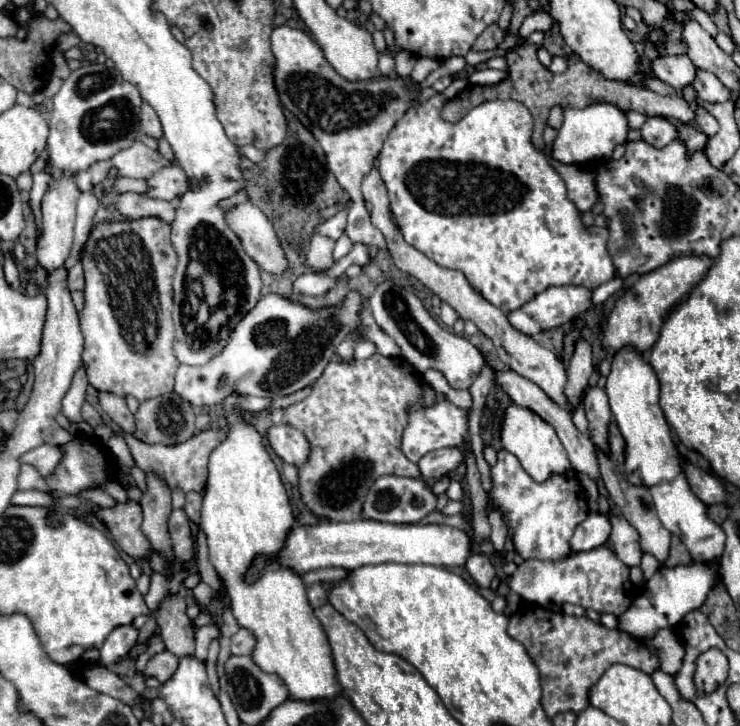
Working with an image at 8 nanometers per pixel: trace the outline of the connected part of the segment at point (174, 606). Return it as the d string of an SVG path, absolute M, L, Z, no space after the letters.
M171 596L161 602L159 610L155 612L155 620L169 652L173 652L177 658L195 654L195 628L185 614L185 602L181 596Z

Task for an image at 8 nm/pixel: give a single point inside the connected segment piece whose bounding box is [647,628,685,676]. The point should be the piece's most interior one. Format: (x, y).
(670, 650)

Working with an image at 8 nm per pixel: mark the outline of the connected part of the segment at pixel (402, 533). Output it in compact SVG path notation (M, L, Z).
M355 520L355 522L325 522L325 524L317 524L317 526L295 526L285 542L285 548L279 552L279 560L281 564L289 566L293 572L297 574L305 574L309 570L317 570L317 568L347 568L347 570L355 570L359 566L367 566L367 564L383 564L383 562L401 562L401 564L433 564L433 566L463 566L467 562L471 554L471 538L459 530L459 528L451 528L451 526L445 526L445 524L429 524L429 526L423 526L423 524L385 524L385 522L377 522L377 520Z

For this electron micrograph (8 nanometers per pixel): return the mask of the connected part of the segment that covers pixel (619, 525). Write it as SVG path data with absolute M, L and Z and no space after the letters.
M607 514L607 518L611 520L611 544L615 548L615 554L619 556L619 560L625 564L625 566L639 566L641 562L641 546L639 546L639 536L637 536L637 530L623 518L623 516L611 516Z

